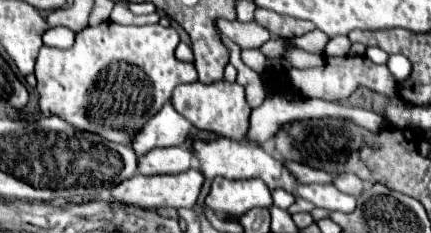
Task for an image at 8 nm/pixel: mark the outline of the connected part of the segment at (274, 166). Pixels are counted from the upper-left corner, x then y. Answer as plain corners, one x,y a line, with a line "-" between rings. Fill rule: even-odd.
215,139
215,141
195,141
193,143
193,155
197,157
197,167
199,171
203,171
205,175
205,187
211,187
211,181
219,175
225,179
261,179
271,191
273,189
285,189
289,193
295,193
297,181
295,177
291,177
291,173
287,173
287,167
283,161
275,159
273,155
269,155
267,151
263,151
257,145
247,145
247,143
239,143
235,139

